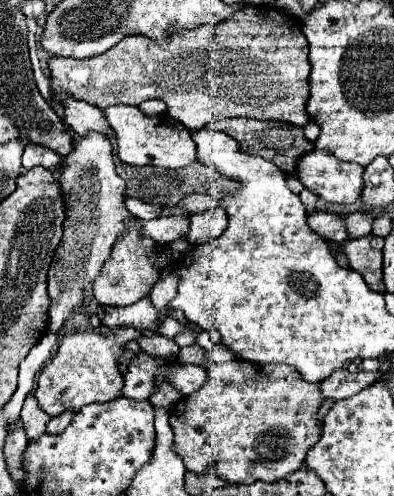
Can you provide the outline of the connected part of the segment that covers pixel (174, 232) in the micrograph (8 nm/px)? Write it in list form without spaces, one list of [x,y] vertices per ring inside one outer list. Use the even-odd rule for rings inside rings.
[[[160,217],[158,221],[140,221],[144,235],[152,237],[156,243],[170,243],[174,239],[184,239],[188,233],[188,219],[184,217]]]

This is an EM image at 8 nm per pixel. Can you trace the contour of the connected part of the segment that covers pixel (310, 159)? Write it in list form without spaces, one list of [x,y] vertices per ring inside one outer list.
[[[314,149],[298,163],[298,179],[318,197],[330,203],[354,203],[364,189],[364,167],[336,161],[330,153]]]

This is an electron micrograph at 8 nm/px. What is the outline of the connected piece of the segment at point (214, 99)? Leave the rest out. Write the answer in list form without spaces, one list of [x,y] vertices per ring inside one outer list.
[[[248,5],[240,13],[236,13],[236,17],[216,27],[202,25],[200,29],[174,33],[164,41],[152,41],[148,37],[130,35],[96,57],[50,57],[50,91],[52,99],[58,103],[62,103],[64,97],[74,97],[78,101],[92,103],[100,109],[106,109],[116,103],[140,105],[148,99],[162,99],[168,105],[168,115],[180,121],[190,131],[202,129],[212,121],[226,117],[250,117],[264,121],[278,119],[304,127],[310,121],[306,111],[306,101],[310,97],[308,51],[308,41],[296,17],[280,13],[280,9],[276,9],[274,5]]]

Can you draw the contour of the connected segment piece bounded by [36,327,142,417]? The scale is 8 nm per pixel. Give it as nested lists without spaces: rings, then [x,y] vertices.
[[[120,327],[114,335],[102,333],[74,333],[66,335],[58,347],[58,353],[46,363],[38,377],[36,399],[42,411],[56,417],[68,409],[78,411],[88,403],[106,403],[120,397],[124,379],[118,371],[116,357],[128,341],[136,341],[142,335],[134,327]]]

